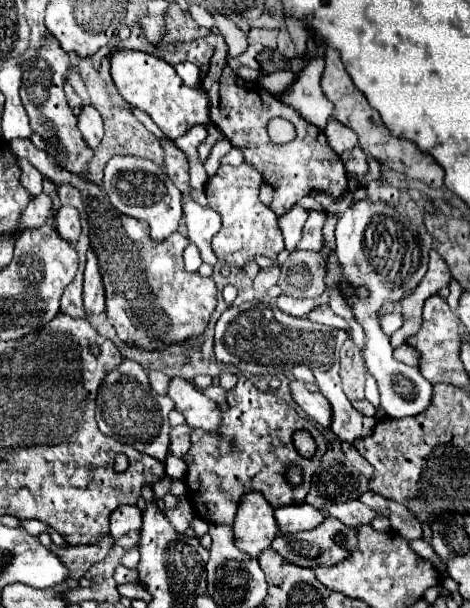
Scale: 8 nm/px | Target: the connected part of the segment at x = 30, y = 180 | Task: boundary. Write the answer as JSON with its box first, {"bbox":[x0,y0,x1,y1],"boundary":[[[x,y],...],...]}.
{"bbox":[20,160,42,196],"boundary":[[[20,160],[20,170],[22,170],[20,184],[22,184],[32,196],[38,196],[38,194],[42,192],[42,174],[40,174],[28,160]]]}

